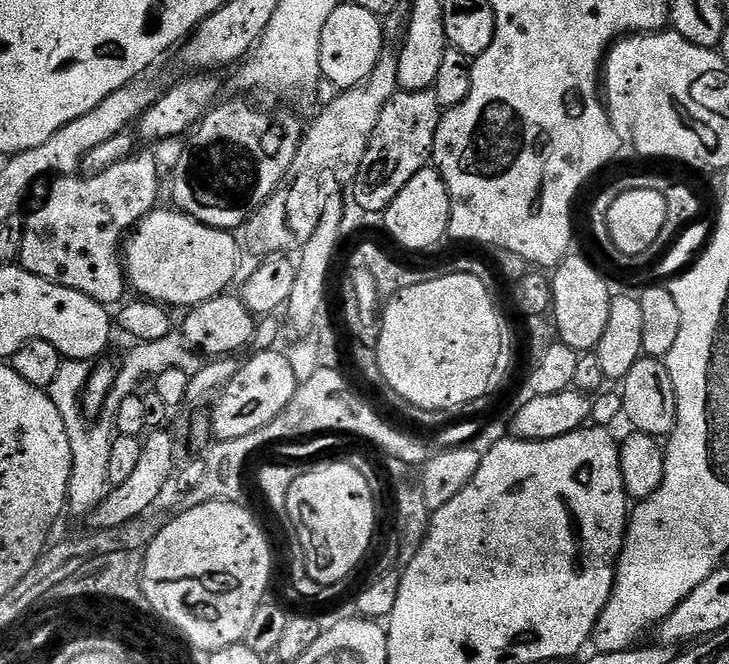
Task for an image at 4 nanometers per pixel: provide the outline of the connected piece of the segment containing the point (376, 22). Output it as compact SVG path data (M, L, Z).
M350 2L337 3L334 14L330 14L326 27L322 29L320 75L329 79L338 90L358 86L358 82L370 78L370 70L378 66L383 45L384 25L381 17Z

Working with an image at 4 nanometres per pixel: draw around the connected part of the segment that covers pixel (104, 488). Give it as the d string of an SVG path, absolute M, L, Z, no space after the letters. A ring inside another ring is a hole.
M61 359L58 375L46 389L50 402L54 402L54 406L58 406L58 414L62 414L62 422L66 422L66 434L70 438L72 473L66 508L69 513L73 512L74 515L84 518L91 517L93 510L103 502L110 491L106 470L110 466L110 446L114 439L114 424L111 419L91 424L88 421L91 419L85 413L82 397L89 371L89 361Z

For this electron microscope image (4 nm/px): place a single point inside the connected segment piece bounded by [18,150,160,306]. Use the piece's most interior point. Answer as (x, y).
(76, 240)

